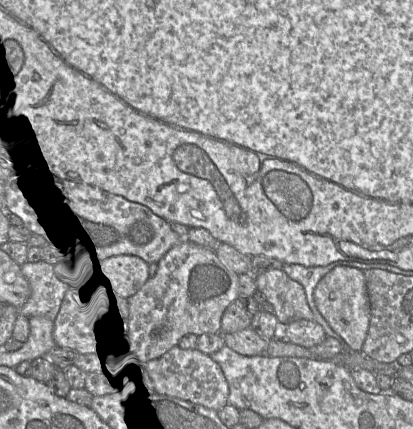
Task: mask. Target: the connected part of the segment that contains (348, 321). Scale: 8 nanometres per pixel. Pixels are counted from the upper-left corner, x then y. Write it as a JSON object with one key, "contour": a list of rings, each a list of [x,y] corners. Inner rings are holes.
{"contour":[[[339,265],[329,271],[314,291],[315,304],[330,327],[346,342],[351,351],[362,351],[370,324],[370,300],[364,270]]]}

